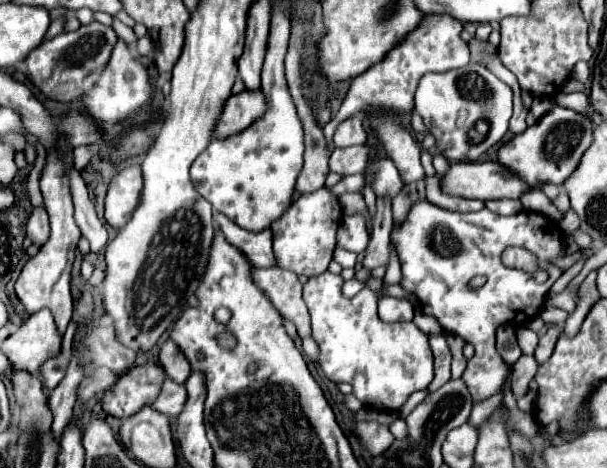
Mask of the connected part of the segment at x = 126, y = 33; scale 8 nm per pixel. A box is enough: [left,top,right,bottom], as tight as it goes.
[112,17,136,43]

